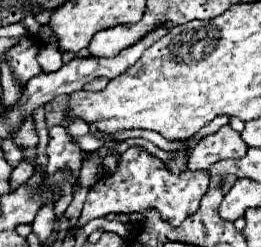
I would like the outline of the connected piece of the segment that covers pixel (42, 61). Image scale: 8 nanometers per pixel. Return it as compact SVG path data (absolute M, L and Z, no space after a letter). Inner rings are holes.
M50 44L42 45L38 54L38 62L45 73L53 72L63 66L61 52Z

